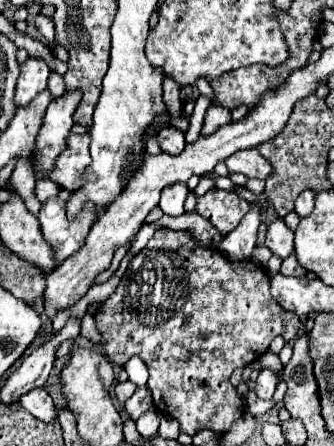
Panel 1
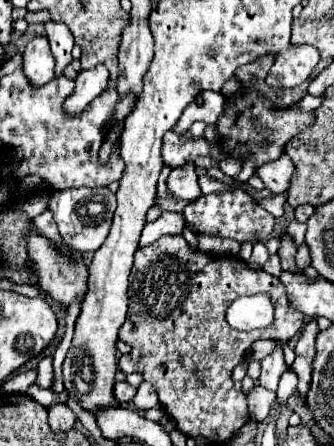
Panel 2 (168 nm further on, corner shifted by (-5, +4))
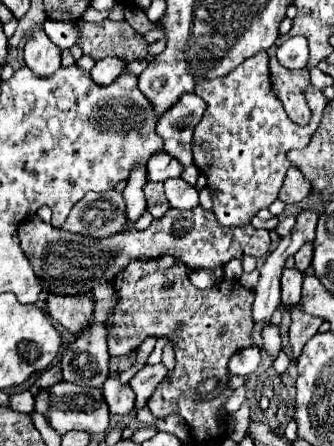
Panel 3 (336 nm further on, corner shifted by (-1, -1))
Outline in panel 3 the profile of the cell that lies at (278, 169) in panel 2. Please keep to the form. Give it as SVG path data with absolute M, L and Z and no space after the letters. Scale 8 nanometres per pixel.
M289 167L283 187L279 191L279 199L283 203L299 203L309 195L309 189L311 189L311 185L303 179L301 171L297 167Z

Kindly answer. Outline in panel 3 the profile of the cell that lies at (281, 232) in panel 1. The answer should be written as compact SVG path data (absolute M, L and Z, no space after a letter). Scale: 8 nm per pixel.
M283 269L281 277L281 297L283 305L293 305L301 297L301 283L303 283L303 273L299 269Z

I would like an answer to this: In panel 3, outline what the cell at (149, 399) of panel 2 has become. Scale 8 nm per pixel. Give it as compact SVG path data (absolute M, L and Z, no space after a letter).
M163 363L157 365L145 365L131 381L131 389L135 391L137 399L135 399L135 409L141 409L147 405L147 399L151 397L151 393L155 391L157 383L167 375L167 367Z

